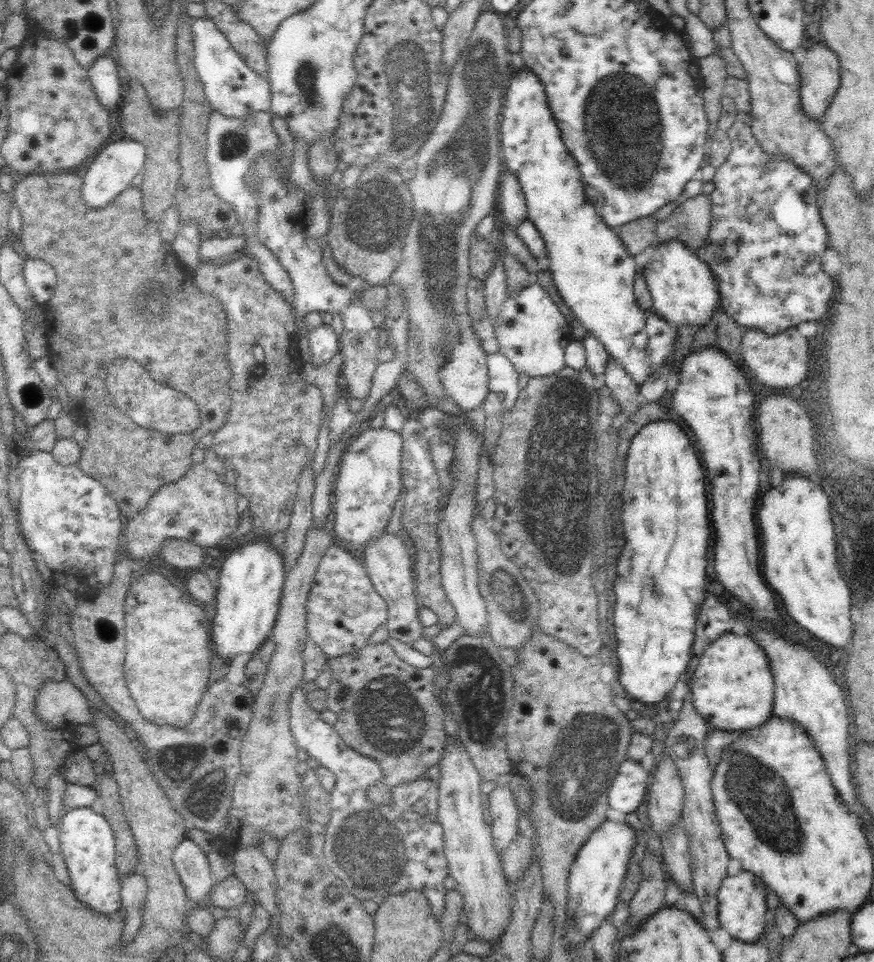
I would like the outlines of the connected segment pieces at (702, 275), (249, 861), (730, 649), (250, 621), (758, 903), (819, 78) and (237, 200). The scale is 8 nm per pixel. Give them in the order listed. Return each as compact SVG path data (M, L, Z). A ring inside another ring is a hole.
M670 239L660 242L653 250L650 261L644 264L642 275L648 285L653 310L660 311L665 321L679 328L704 328L720 304L720 293L714 275L705 261L682 241Z
M246 847L233 852L234 876L242 882L246 890L253 892L275 922L279 914L277 903L277 882L275 868L260 847Z
M732 631L722 634L702 652L700 664L691 676L691 693L696 712L710 727L724 731L754 731L772 714L774 700L774 682L764 650L752 636L736 636Z
M260 536L246 546L234 548L224 560L216 593L216 614L211 627L216 654L224 662L230 663L239 654L253 657L272 635L285 581L283 558L284 554L272 546L270 538Z
M740 871L736 876L727 876L718 892L719 923L734 939L747 943L761 942L765 936L767 920L768 889L758 876L750 871Z
M824 42L816 43L806 51L802 63L797 63L801 76L800 96L803 111L815 120L822 120L840 86L840 67L838 55Z
M213 111L207 124L206 136L205 159L209 168L211 186L217 196L229 204L233 212L237 214L237 231L246 236L245 246L242 250L258 261L266 281L269 281L270 286L278 293L282 293L286 297L286 301L294 308L294 288L288 272L280 265L274 253L259 239L258 199L251 184L247 184L247 180L245 180L245 174L250 167L253 167L262 153L273 153L281 146L280 139L272 127L271 112L255 111L244 117L227 118L218 111Z

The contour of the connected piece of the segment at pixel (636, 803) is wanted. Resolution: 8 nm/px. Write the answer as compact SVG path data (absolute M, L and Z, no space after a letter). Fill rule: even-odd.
M627 758L609 789L609 807L624 814L635 812L646 800L650 777L640 762Z

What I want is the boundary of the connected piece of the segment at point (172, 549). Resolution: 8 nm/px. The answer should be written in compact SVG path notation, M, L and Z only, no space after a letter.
M169 538L162 543L161 558L176 568L200 566L206 558L205 551L198 544L179 538Z

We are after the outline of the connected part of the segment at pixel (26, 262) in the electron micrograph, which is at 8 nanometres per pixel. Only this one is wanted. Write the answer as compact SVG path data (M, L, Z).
M23 255L24 281L38 305L48 302L56 290L54 268L42 260L30 260Z

